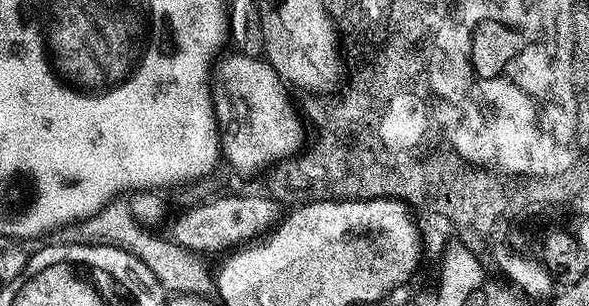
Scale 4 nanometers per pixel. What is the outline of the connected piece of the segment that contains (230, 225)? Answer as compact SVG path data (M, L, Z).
M230 194L227 198L214 198L211 202L190 206L183 214L176 215L168 236L176 244L195 252L226 252L269 231L283 214L284 210L278 207L274 198L261 198L258 194Z

